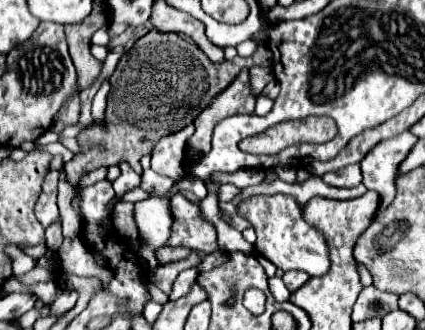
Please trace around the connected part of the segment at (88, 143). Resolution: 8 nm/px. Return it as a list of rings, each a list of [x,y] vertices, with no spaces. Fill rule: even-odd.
[[[146,33],[128,53],[122,55],[110,77],[106,125],[92,125],[78,135],[82,153],[64,165],[66,181],[76,187],[86,173],[108,165],[106,159],[128,161],[130,167],[140,173],[140,157],[150,155],[160,137],[192,125],[198,113],[204,111],[204,107],[208,107],[208,103],[212,103],[212,99],[220,95],[232,79],[236,79],[240,69],[254,65],[270,67],[270,61],[272,53],[266,45],[260,45],[252,57],[234,57],[232,61],[212,63],[196,43],[186,41],[178,33]],[[120,117],[130,117],[130,121]]]

